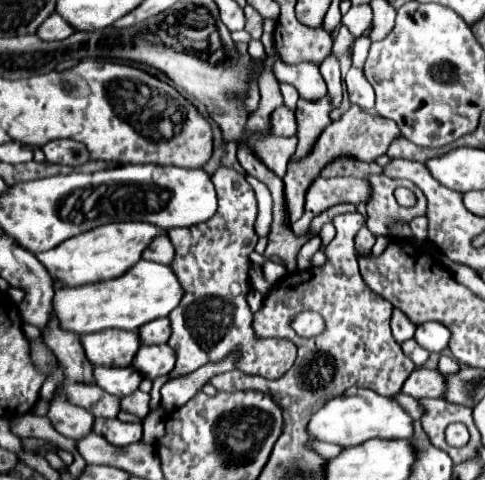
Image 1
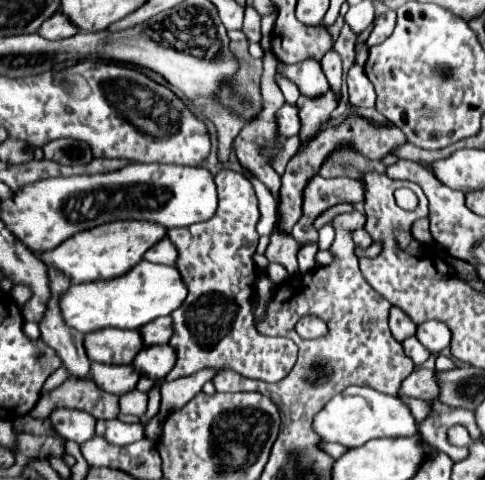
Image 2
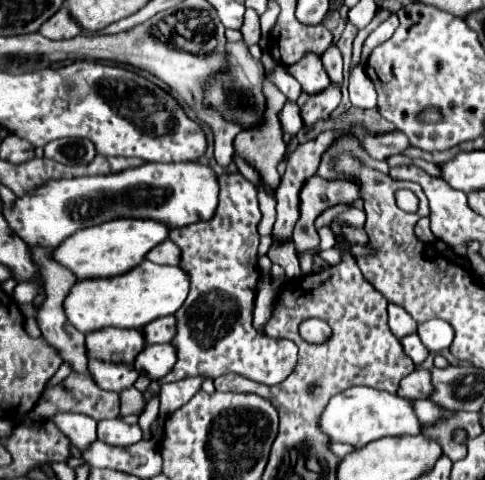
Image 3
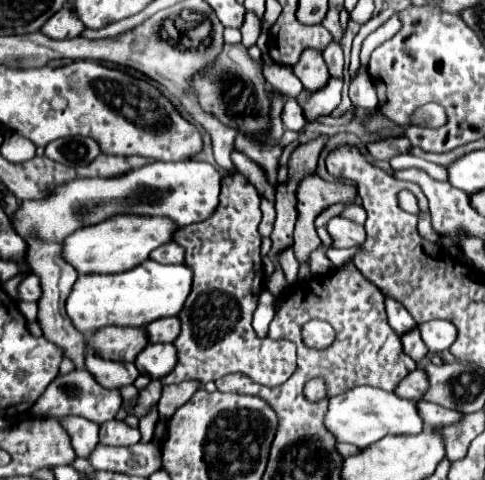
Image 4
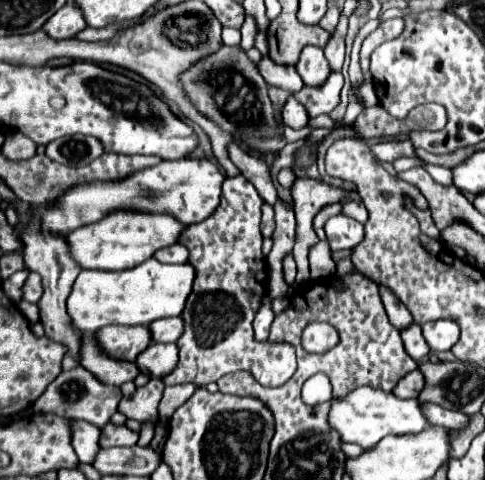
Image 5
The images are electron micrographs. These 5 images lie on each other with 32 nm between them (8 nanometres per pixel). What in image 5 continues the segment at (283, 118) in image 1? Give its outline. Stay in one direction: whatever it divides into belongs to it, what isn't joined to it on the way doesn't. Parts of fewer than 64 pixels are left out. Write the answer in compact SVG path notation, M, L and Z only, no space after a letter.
M292 96L288 98L288 102L286 102L284 110L282 110L282 118L284 118L284 124L294 128L294 130L304 128L308 124L308 120L310 120L306 108L296 98L292 98Z

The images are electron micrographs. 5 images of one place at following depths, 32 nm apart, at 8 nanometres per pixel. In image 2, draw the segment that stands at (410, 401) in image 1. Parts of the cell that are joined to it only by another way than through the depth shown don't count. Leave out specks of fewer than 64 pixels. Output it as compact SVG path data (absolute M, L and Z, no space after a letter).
M402 398L402 400L412 408L412 414L416 416L418 422L426 420L428 416L432 416L432 406L430 406L430 402L426 402L426 400L416 400L416 398Z

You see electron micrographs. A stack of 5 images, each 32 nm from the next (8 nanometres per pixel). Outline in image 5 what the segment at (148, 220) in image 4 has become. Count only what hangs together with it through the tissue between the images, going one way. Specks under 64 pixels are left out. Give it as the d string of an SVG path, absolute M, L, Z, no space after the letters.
M116 210L104 216L104 220L98 220L96 224L86 224L84 228L76 228L74 232L70 232L68 244L74 260L82 268L128 270L152 258L156 250L176 244L184 228L188 228L188 224L180 224L180 220L172 218L172 214Z

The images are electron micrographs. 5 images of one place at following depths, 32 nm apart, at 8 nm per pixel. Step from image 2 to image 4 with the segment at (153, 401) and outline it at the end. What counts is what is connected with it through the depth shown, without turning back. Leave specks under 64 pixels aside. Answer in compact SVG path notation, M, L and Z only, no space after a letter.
M157 406L139 420L139 430L141 432L140 442L146 443L153 439L155 425L158 421Z

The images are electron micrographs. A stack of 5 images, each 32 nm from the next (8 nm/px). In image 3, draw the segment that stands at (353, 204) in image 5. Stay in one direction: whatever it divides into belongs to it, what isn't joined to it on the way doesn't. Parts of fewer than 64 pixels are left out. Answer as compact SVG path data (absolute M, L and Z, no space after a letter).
M350 206L348 212L342 212L342 214L338 216L338 220L348 222L348 224L352 224L352 226L364 226L366 214L364 214L364 210L360 210L360 208L356 208L356 206Z

